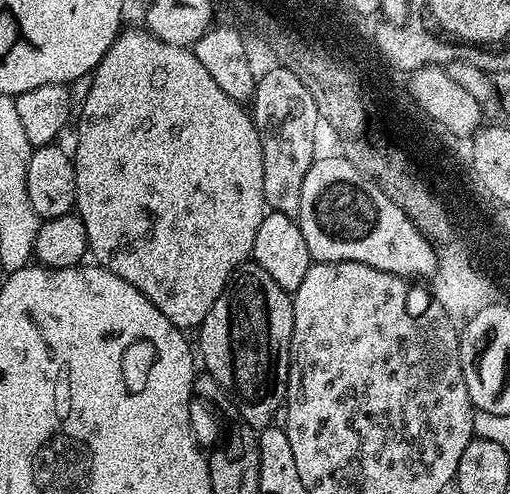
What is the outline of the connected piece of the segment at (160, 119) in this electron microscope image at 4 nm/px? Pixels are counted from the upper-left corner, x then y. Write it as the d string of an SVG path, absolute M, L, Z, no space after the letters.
M144 29L122 30L111 49L107 49L102 57L97 70L92 72L91 80L87 99L79 107L81 120L77 123L77 151L72 152L77 190L75 211L87 229L88 254L94 255L97 258L94 260L106 271L115 273L115 277L139 289L139 293L143 293L143 297L147 297L147 301L151 301L151 305L155 305L155 309L159 309L167 321L182 329L200 328L207 313L211 313L215 301L219 301L229 286L235 272L252 256L255 233L259 233L259 225L263 225L267 214L263 197L263 145L259 141L252 114L242 104L227 97L223 89L219 89L211 73L203 69L203 61L199 61L190 48L159 41L159 37L150 35Z

